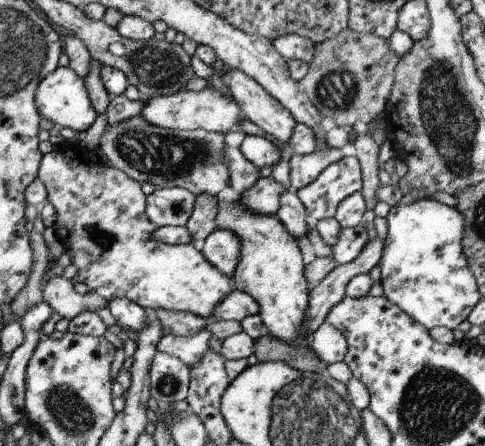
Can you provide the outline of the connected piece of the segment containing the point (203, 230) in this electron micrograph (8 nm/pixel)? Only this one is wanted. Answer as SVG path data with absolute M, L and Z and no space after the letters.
M201 194L196 197L194 210L189 221L184 225L190 233L191 241L198 250L202 248L202 243L217 229L215 216L217 215L217 197Z

